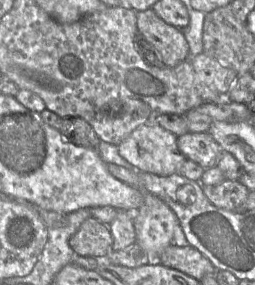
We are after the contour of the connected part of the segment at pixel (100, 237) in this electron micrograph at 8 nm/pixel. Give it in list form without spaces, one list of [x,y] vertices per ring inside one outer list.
[[[90,216],[70,237],[69,245],[77,256],[106,257],[111,250],[112,234],[108,225]]]

